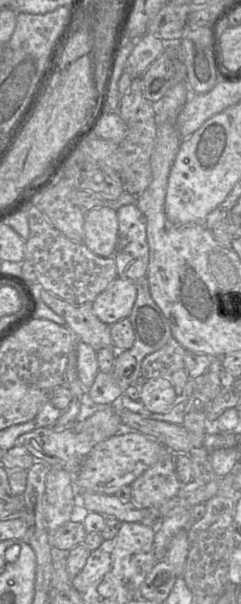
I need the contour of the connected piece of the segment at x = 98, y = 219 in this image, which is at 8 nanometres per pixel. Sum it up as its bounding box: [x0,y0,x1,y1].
[83,207,118,258]

